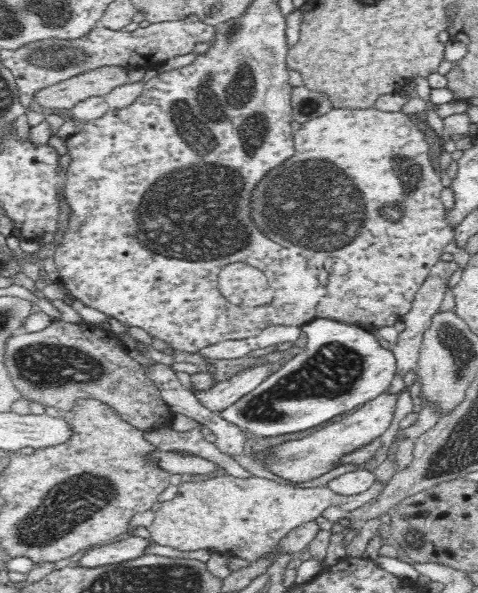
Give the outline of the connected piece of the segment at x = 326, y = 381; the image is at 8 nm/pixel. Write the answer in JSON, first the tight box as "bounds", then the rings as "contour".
{"bounds":[218,317,396,436],"contour":[[[319,317],[301,327],[308,336],[306,347],[218,416],[254,435],[279,436],[359,408],[391,386],[396,358],[391,349],[381,346],[375,331]]]}

